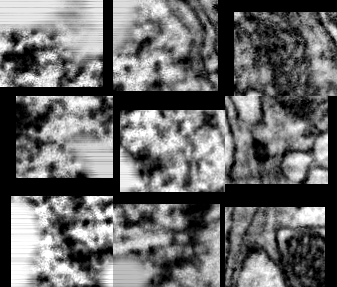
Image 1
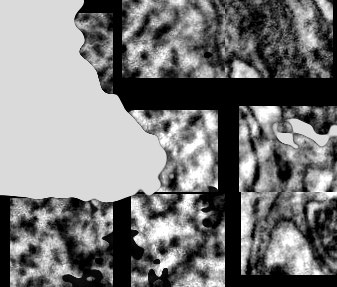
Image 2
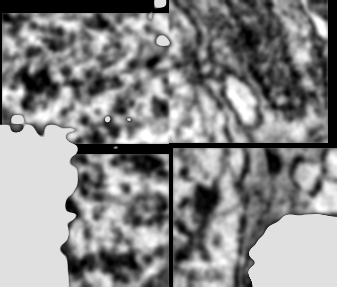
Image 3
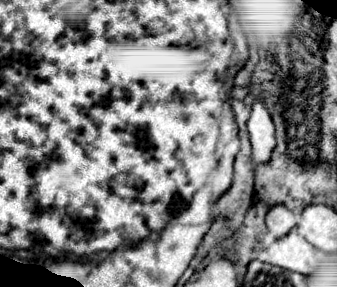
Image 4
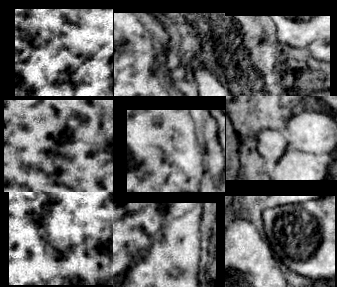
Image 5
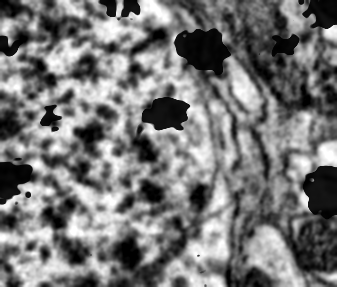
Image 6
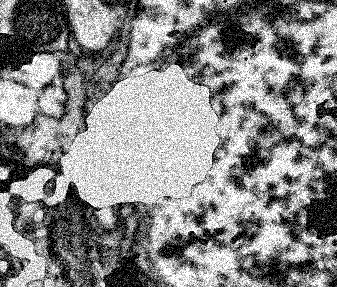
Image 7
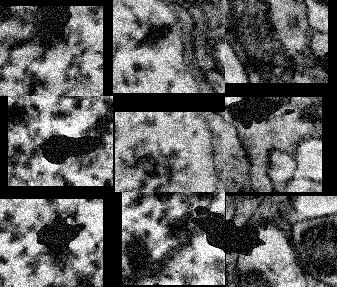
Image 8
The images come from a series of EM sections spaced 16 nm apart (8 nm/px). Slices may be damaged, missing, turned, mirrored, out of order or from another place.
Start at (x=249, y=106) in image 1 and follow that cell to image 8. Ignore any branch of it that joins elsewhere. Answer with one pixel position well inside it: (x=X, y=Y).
(x=231, y=71)

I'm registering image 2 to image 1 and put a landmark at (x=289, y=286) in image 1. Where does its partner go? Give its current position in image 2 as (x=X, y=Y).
(x=317, y=258)

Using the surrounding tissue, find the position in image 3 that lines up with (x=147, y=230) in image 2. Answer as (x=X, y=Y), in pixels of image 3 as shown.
(x=131, y=238)

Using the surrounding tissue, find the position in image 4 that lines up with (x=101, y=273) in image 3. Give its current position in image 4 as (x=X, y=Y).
(x=57, y=225)

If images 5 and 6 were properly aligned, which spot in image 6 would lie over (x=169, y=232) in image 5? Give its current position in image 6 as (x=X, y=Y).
(x=204, y=228)

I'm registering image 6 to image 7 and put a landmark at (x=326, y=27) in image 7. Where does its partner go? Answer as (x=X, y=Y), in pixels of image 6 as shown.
(x=36, y=277)

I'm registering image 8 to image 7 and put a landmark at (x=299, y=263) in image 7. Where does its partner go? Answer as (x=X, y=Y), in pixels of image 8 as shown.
(x=21, y=44)

